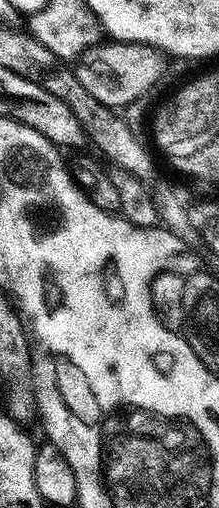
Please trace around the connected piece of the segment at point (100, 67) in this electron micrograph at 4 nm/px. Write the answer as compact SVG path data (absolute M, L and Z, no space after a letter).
M104 41L92 47L78 59L79 66L74 67L77 80L85 84L92 96L97 96L101 104L112 108L123 108L130 102L138 100L142 94L147 94L163 78L164 51L146 46L141 42Z

